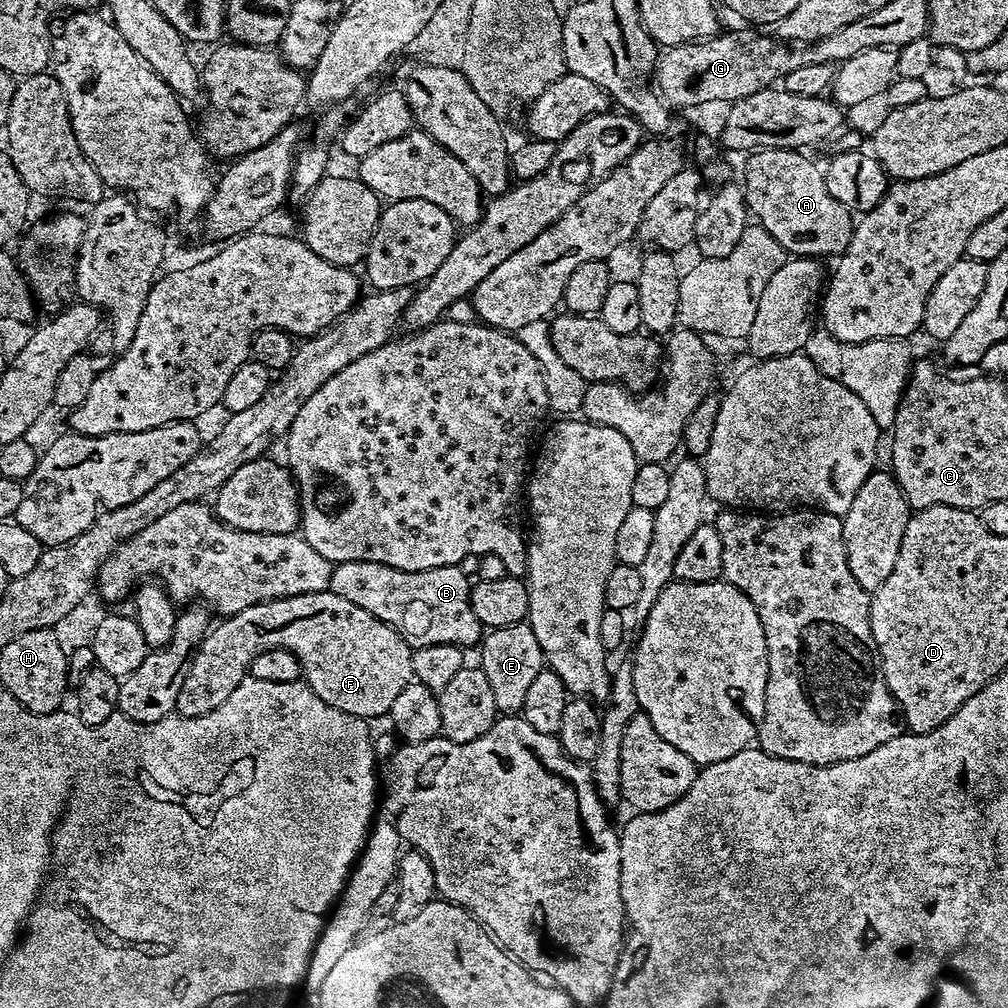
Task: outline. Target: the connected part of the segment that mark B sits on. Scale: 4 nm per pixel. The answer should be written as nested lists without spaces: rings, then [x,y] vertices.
[[[353,560],[343,565],[338,576],[338,588],[343,599],[349,600],[351,604],[362,610],[373,612],[375,616],[381,616],[387,624],[391,624],[394,631],[400,634],[404,647],[409,653],[442,648],[451,652],[457,661],[472,662],[483,653],[490,629],[474,599],[478,581],[472,575],[471,567],[464,565],[463,568],[462,565],[463,563],[457,562],[433,568],[399,568],[381,560],[374,562]]]

